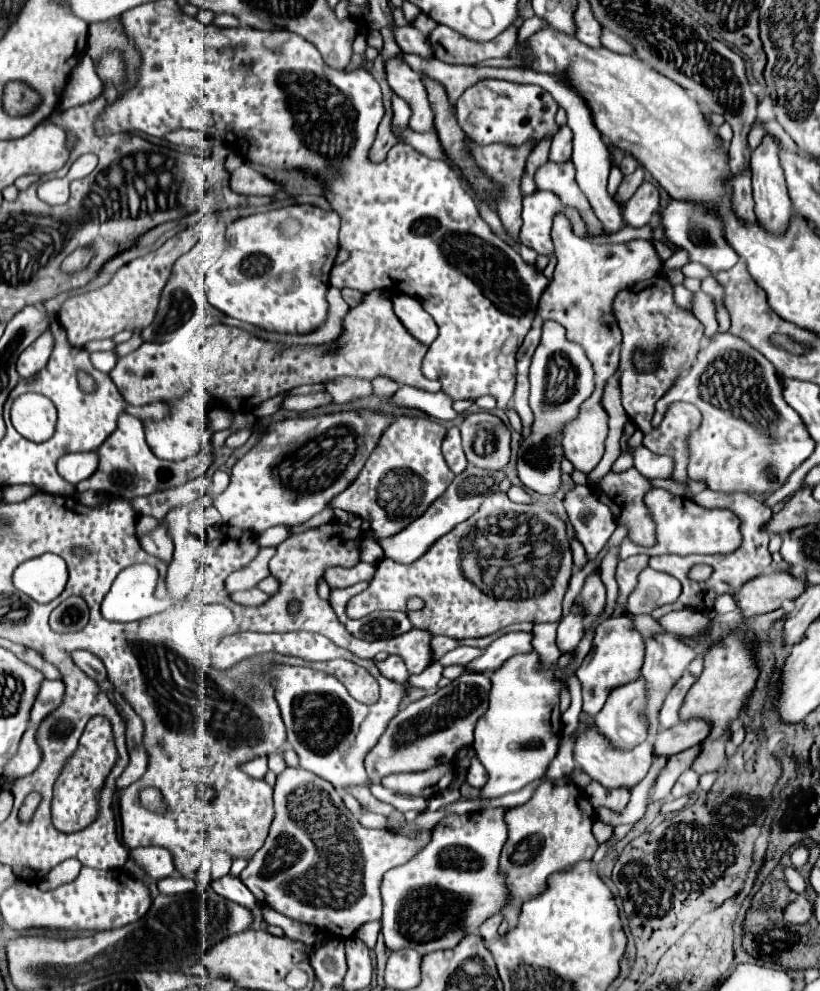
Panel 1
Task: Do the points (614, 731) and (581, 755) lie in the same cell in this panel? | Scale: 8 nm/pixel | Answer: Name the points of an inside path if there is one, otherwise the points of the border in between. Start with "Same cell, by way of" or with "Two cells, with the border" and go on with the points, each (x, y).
Two cells, with the border (595, 726), (598, 732), (608, 739), (610, 746), (619, 751), (634, 749), (637, 745), (648, 740)

